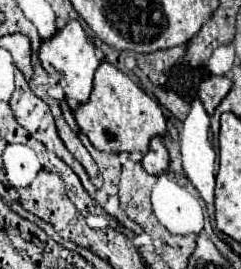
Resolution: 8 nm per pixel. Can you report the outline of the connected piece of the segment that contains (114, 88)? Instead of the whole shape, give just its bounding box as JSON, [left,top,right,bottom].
[75,61,167,155]

